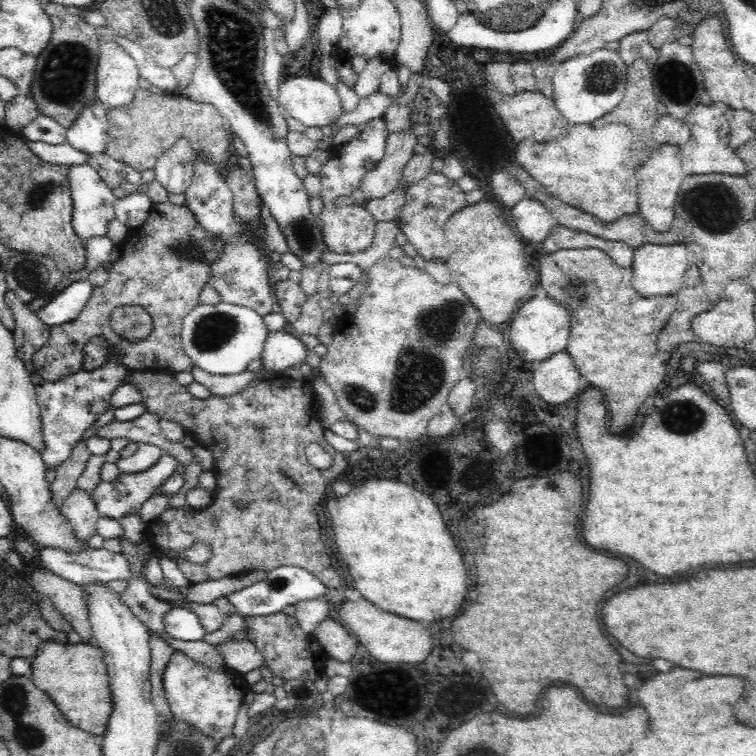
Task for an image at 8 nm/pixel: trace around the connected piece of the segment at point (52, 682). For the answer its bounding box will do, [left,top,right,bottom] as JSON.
[30,642,112,736]

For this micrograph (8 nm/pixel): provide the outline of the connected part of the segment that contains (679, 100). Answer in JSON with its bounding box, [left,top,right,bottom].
[651,39,712,121]

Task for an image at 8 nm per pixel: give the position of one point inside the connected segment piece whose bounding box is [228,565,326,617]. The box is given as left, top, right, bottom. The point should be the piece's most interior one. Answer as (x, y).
(287, 584)

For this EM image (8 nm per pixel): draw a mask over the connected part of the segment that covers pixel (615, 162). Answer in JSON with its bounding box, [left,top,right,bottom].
[516,121,638,223]

